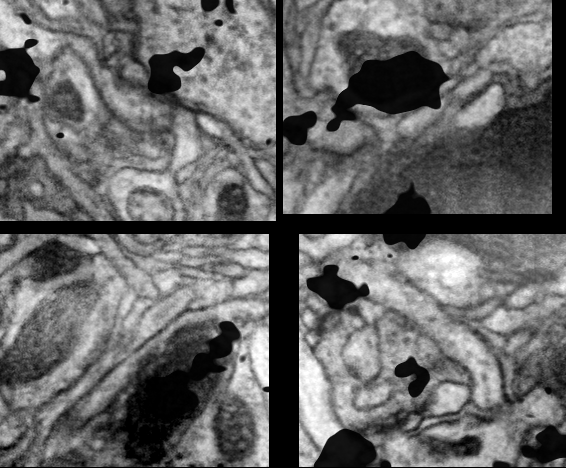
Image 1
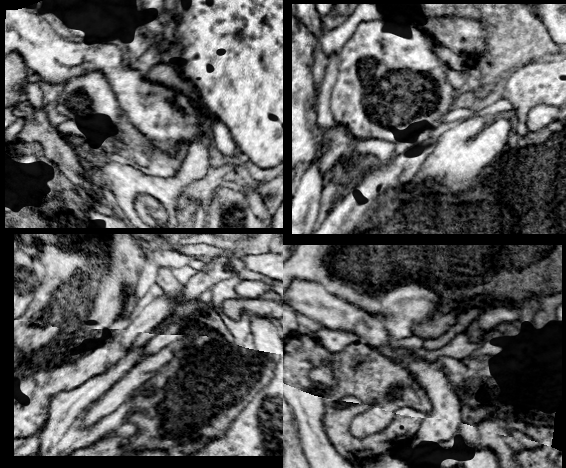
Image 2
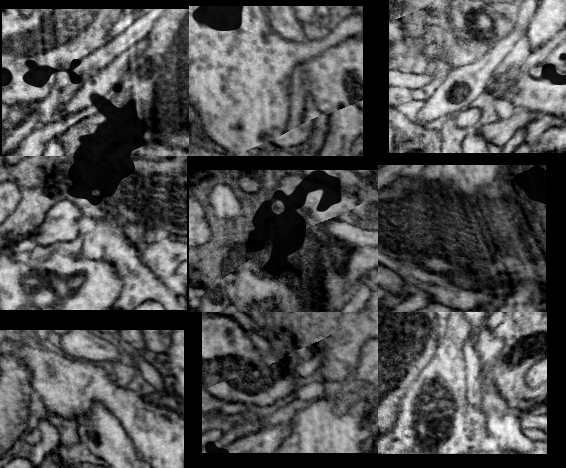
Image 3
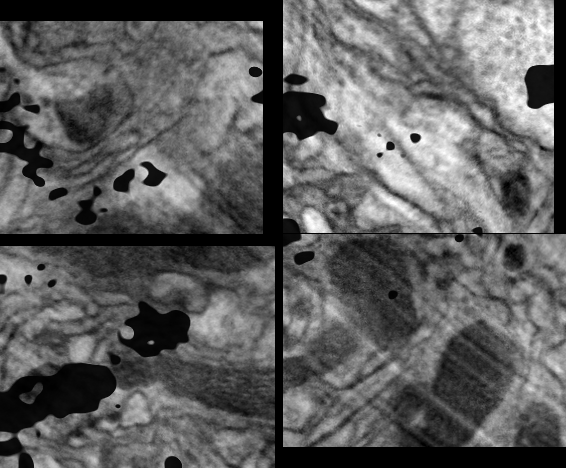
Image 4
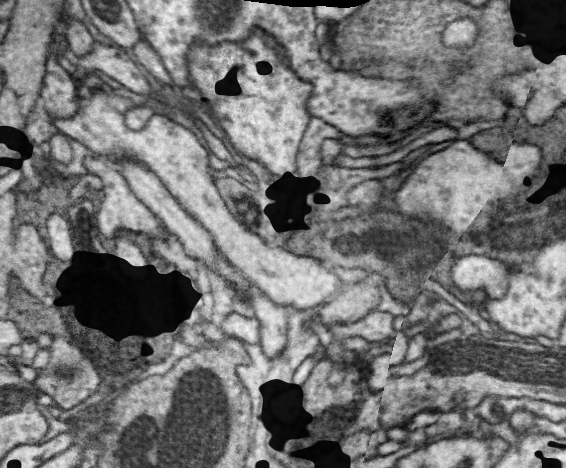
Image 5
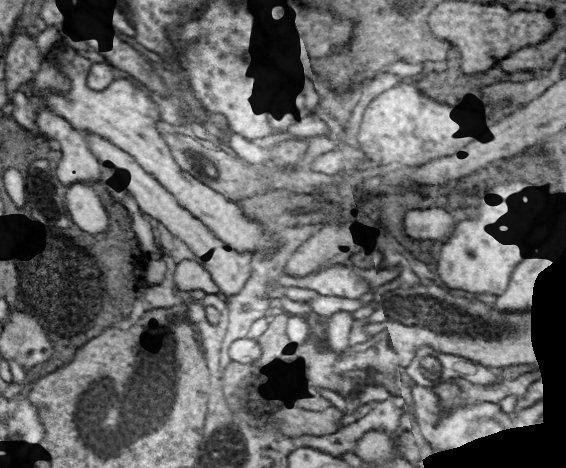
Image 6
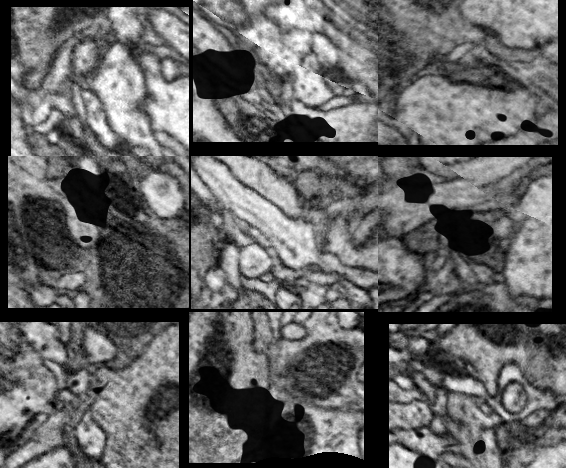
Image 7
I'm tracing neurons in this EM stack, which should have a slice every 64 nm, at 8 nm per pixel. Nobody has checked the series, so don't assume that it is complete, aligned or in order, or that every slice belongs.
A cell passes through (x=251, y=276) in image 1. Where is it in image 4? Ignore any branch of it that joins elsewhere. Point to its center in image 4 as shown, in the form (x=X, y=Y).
(x=520, y=291)

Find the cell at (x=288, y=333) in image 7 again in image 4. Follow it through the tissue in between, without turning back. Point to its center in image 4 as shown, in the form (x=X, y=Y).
(x=560, y=363)

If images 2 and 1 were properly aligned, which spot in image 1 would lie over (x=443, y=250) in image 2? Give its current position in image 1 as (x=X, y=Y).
(x=454, y=202)

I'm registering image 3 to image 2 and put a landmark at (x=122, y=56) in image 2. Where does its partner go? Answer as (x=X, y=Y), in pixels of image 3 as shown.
(x=113, y=375)

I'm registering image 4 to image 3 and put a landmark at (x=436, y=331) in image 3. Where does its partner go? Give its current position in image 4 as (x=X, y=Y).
(x=525, y=356)

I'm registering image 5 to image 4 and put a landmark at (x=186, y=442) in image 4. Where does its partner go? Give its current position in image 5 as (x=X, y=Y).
(x=518, y=420)

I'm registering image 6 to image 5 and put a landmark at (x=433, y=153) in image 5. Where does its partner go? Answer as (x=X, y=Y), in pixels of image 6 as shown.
(x=389, y=90)

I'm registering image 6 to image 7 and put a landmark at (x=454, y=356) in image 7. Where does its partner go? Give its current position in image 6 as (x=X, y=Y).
(x=376, y=365)

